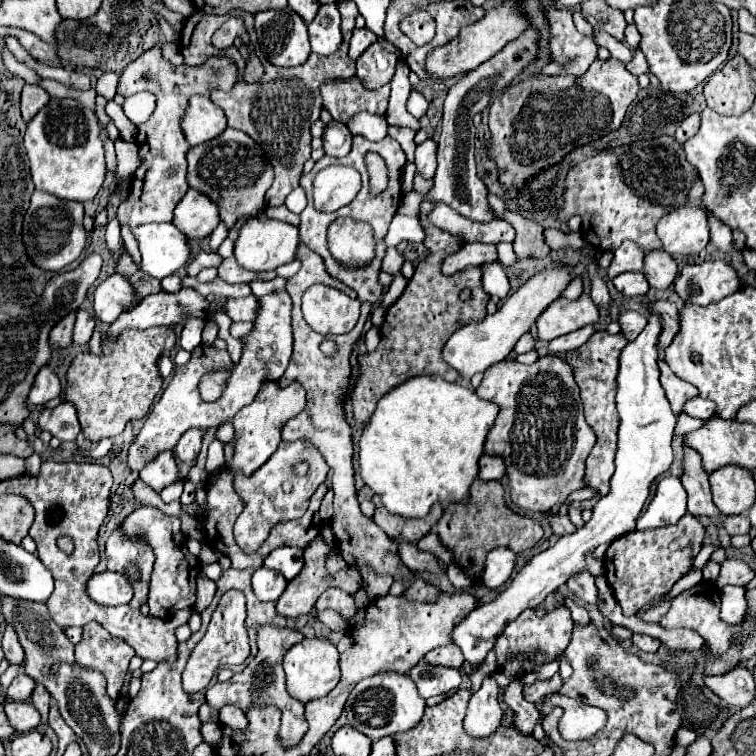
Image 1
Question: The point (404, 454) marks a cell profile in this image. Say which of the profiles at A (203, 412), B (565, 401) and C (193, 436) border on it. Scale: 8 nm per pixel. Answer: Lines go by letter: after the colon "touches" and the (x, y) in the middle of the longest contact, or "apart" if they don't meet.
A: apart
B: touches (494, 418)
C: apart

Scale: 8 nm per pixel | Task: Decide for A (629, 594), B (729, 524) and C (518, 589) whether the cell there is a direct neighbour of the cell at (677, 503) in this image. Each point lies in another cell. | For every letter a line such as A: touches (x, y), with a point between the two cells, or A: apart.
A: touches (661, 525)
B: apart
C: touches (636, 520)

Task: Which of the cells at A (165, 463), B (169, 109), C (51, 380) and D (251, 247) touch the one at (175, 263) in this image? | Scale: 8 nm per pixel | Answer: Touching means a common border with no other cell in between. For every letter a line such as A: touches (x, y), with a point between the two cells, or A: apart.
A: apart
B: touches (151, 222)
C: apart
D: apart

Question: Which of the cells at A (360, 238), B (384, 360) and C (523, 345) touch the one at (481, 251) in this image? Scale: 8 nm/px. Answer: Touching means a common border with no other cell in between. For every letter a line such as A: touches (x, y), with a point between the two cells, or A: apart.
A: apart
B: touches (461, 269)
C: apart

